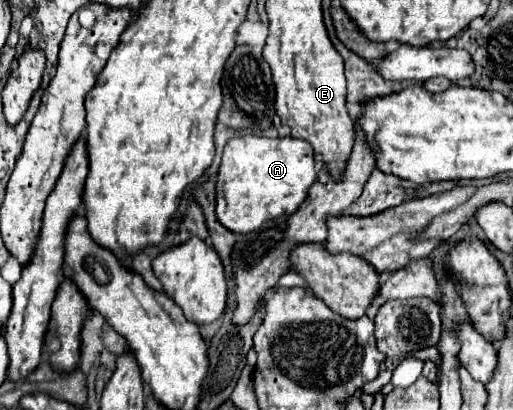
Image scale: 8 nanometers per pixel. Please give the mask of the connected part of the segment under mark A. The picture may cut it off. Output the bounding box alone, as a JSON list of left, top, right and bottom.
[217,138,315,232]

